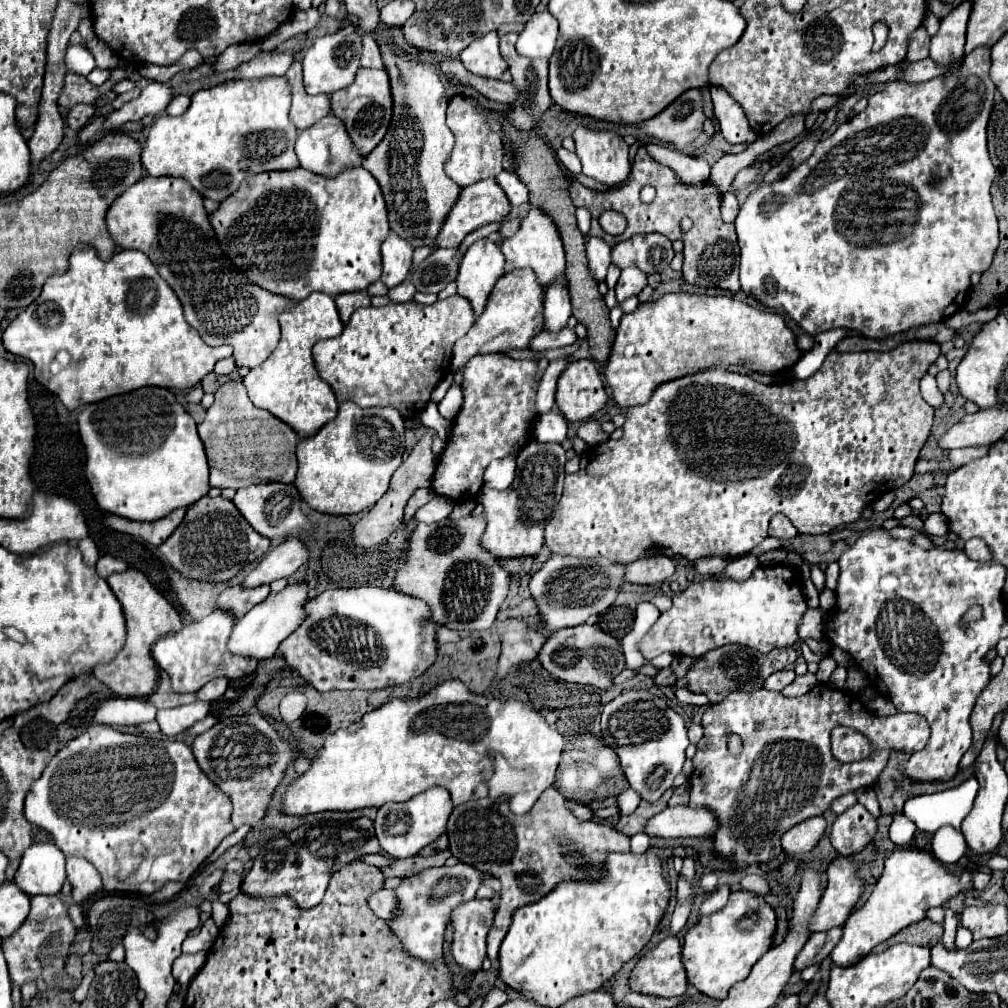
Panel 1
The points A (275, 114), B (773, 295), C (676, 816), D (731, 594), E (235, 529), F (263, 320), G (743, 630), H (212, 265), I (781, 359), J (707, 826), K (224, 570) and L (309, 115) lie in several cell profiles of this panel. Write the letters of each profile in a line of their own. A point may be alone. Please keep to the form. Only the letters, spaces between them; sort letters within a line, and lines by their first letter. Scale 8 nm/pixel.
A
B
C J
D G
E K
F H
I
L

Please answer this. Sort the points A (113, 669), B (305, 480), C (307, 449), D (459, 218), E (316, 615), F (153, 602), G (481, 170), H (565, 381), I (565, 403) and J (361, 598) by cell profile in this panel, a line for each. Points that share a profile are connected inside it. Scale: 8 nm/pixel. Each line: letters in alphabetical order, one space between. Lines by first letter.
A F
B C
D
E J
G
H I

